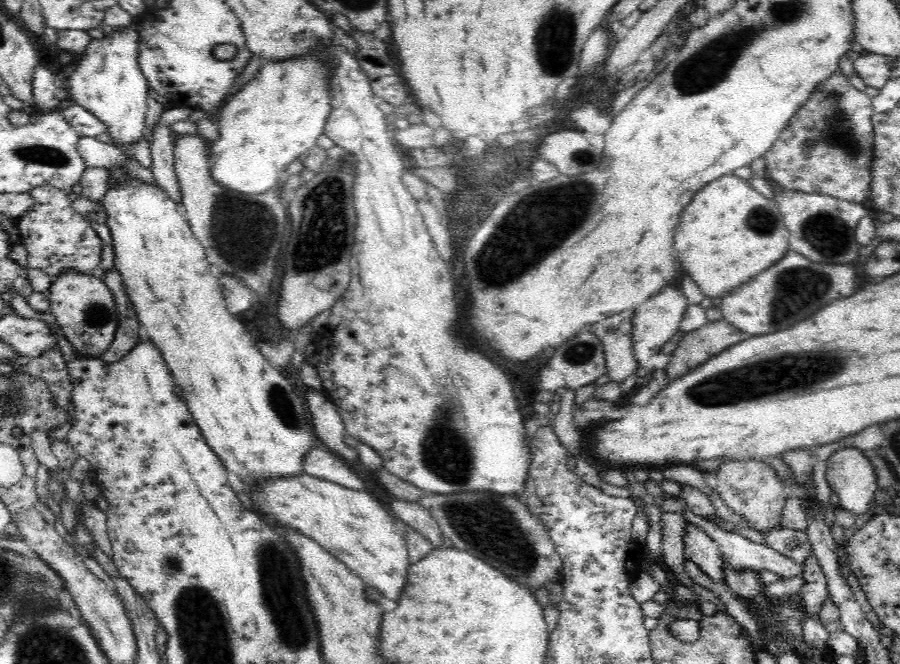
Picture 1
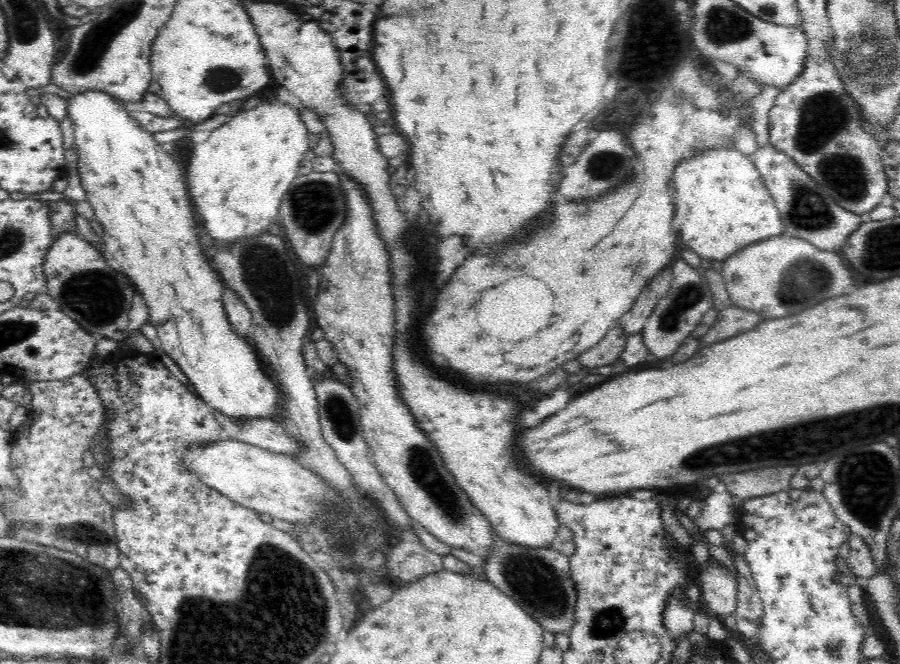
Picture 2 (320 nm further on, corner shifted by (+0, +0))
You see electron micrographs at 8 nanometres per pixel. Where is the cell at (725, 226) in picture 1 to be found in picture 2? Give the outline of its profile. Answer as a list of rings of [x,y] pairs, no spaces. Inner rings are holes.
[[[733,145],[712,147],[688,160],[682,160],[672,173],[674,194],[674,228],[680,230],[682,242],[690,246],[700,258],[726,260],[735,252],[759,240],[784,233],[784,224],[775,200],[750,156],[738,151]]]

